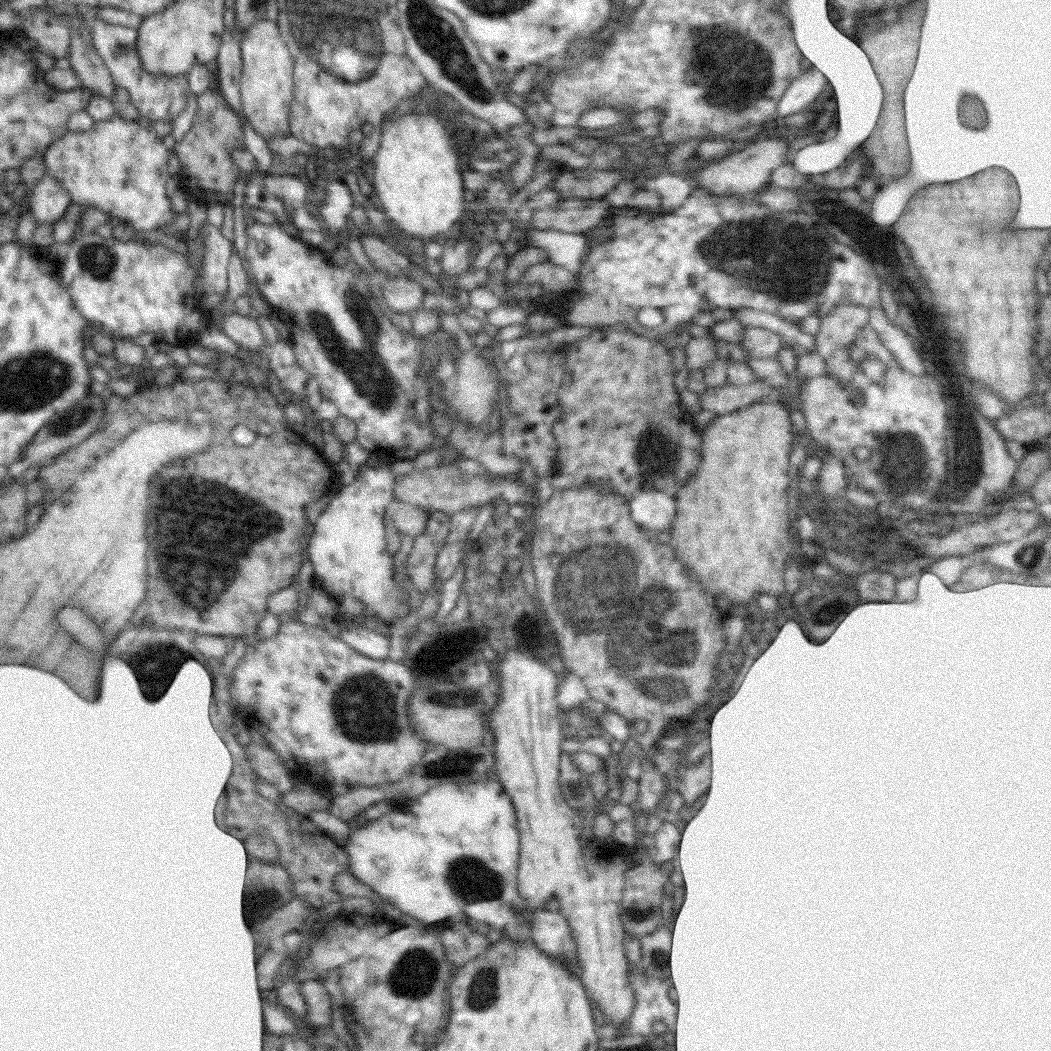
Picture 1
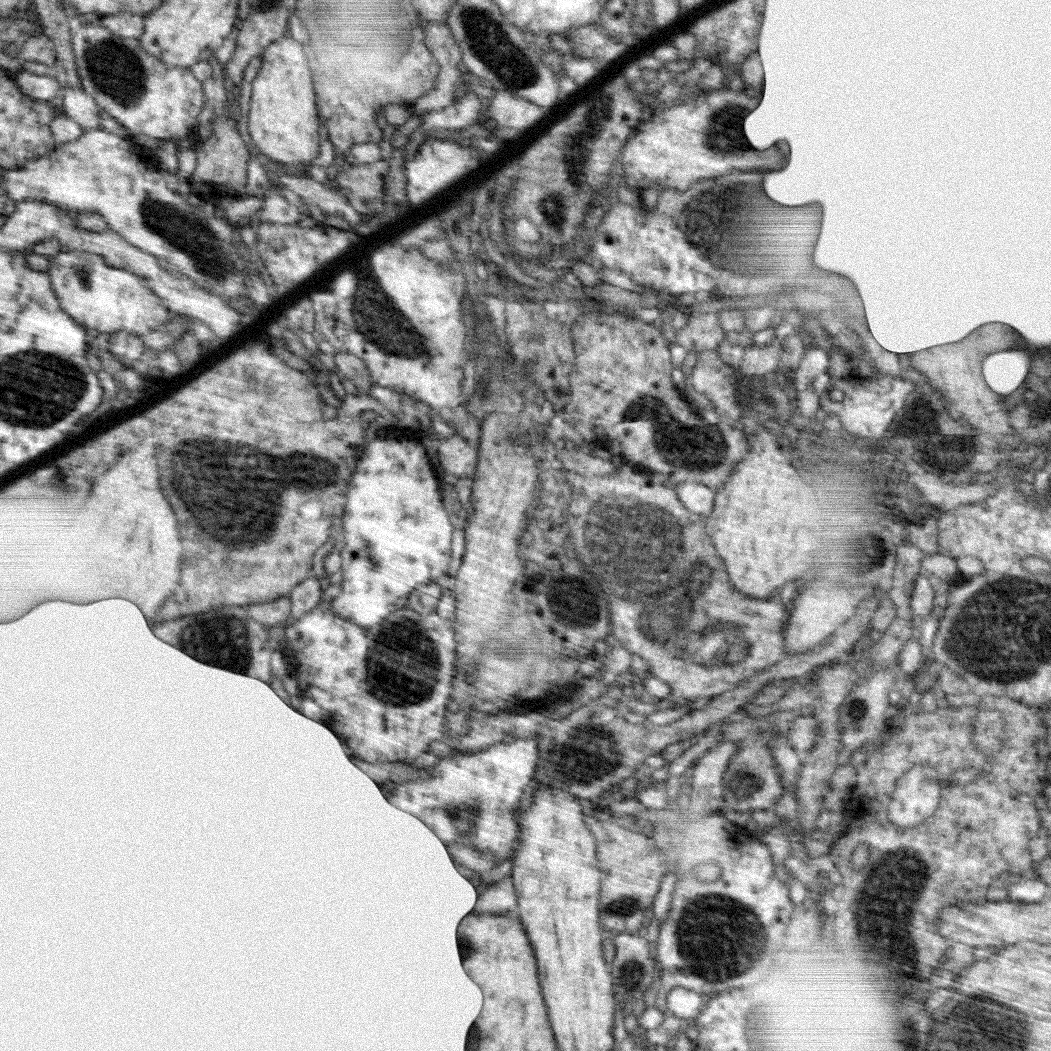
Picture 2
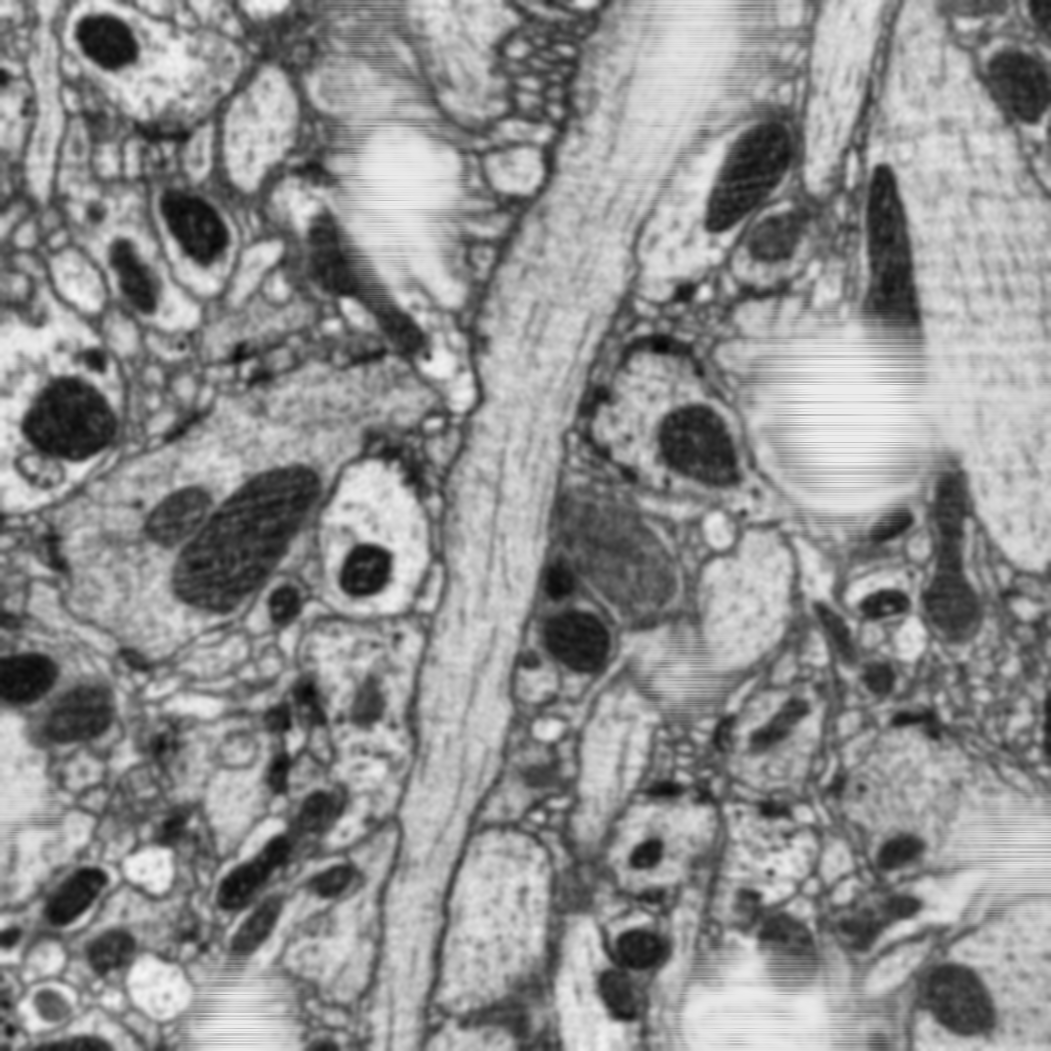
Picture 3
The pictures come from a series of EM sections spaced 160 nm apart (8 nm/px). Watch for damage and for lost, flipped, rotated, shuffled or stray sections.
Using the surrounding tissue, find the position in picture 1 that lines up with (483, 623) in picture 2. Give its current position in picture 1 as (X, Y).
(447, 669)

